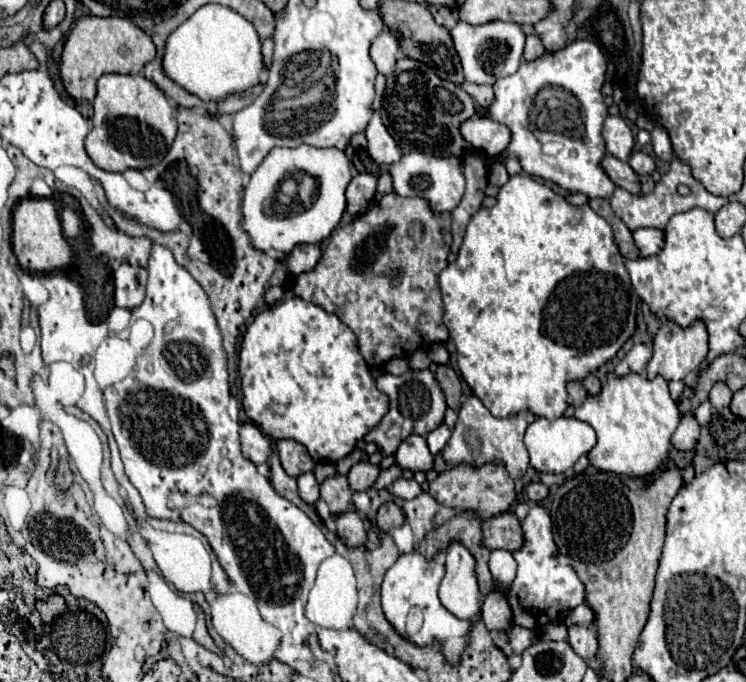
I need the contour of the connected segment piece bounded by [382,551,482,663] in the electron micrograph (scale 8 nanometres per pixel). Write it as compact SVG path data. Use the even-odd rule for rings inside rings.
M418 551L412 553L402 553L398 557L398 561L384 573L384 581L382 581L382 611L388 619L388 623L394 627L396 633L400 633L402 637L406 635L406 617L410 613L412 607L418 607L424 615L424 623L422 629L416 633L416 637L408 637L408 641L412 641L418 647L428 647L434 643L442 645L442 655L446 661L456 663L464 649L468 647L468 635L472 631L474 625L478 625L482 621L482 613L476 613L472 619L462 621L458 617L454 617L438 599L438 585L444 577L444 555L436 555L432 559L420 555Z

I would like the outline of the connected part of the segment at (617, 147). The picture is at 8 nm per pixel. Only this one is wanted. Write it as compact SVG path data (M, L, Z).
M614 115L604 121L602 137L606 141L606 153L618 157L620 161L628 161L634 147L634 137L622 115Z

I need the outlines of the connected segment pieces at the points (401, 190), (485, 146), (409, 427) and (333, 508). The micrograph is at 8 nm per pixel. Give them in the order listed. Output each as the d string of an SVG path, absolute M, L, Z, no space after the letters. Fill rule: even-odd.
M406 153L398 163L392 163L388 167L392 179L394 179L394 191L402 197L422 197L428 201L434 213L452 211L462 195L464 195L464 175L462 175L462 159L450 155L450 157L436 157L436 155L424 155L424 153Z
M474 115L464 125L460 125L460 133L474 149L486 153L488 157L500 155L508 147L508 127L492 121L484 115Z
M408 369L406 373L394 377L390 373L382 373L378 379L376 379L376 385L378 389L388 395L390 399L390 405L388 405L388 413L382 417L382 421L372 429L368 431L368 435L364 437L366 441L374 443L380 453L386 457L386 455L394 455L400 441L404 441L408 435L416 433L416 435L426 435L428 431L436 429L442 421L444 421L444 411L446 411L446 399L444 399L444 393L434 377L434 373L430 369L422 369L422 371L414 371L414 369ZM398 421L402 425L402 433L394 439L388 439L386 437L386 431L390 429L390 425Z
M332 475L320 483L320 495L326 499L330 513L344 513L352 505L352 491L344 475Z

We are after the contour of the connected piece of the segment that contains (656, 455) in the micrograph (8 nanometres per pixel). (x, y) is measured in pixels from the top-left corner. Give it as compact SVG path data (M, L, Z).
M606 373L600 393L588 395L586 401L576 407L574 415L580 417L580 421L588 421L598 435L598 443L588 453L594 467L618 475L650 477L664 469L668 461L668 451L672 447L670 437L680 423L678 413L664 377L656 375L648 379L638 373L618 377L616 373Z

